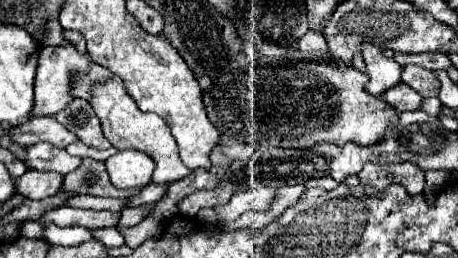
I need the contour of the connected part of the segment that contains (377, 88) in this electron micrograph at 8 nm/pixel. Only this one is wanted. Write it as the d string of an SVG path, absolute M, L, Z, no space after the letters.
M364 43L362 57L366 61L366 73L370 75L370 81L366 83L366 91L370 95L380 97L386 89L400 83L402 67L394 61L394 53L390 49L380 49L376 45Z

